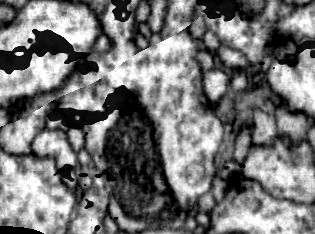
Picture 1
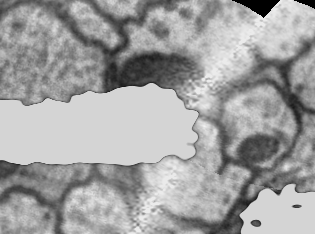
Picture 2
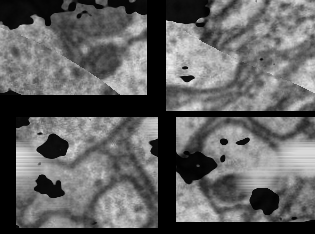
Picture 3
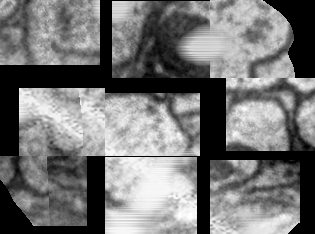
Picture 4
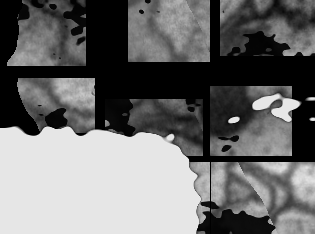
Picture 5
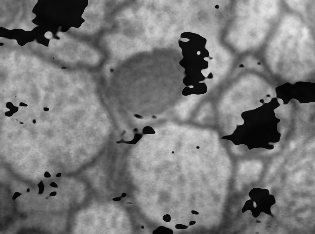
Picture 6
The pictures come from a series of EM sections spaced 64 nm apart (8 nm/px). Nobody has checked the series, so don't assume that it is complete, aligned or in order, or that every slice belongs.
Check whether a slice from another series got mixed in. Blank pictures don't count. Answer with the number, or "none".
1

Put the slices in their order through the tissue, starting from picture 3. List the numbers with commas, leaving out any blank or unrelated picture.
3, 5, 4, 6, 2

